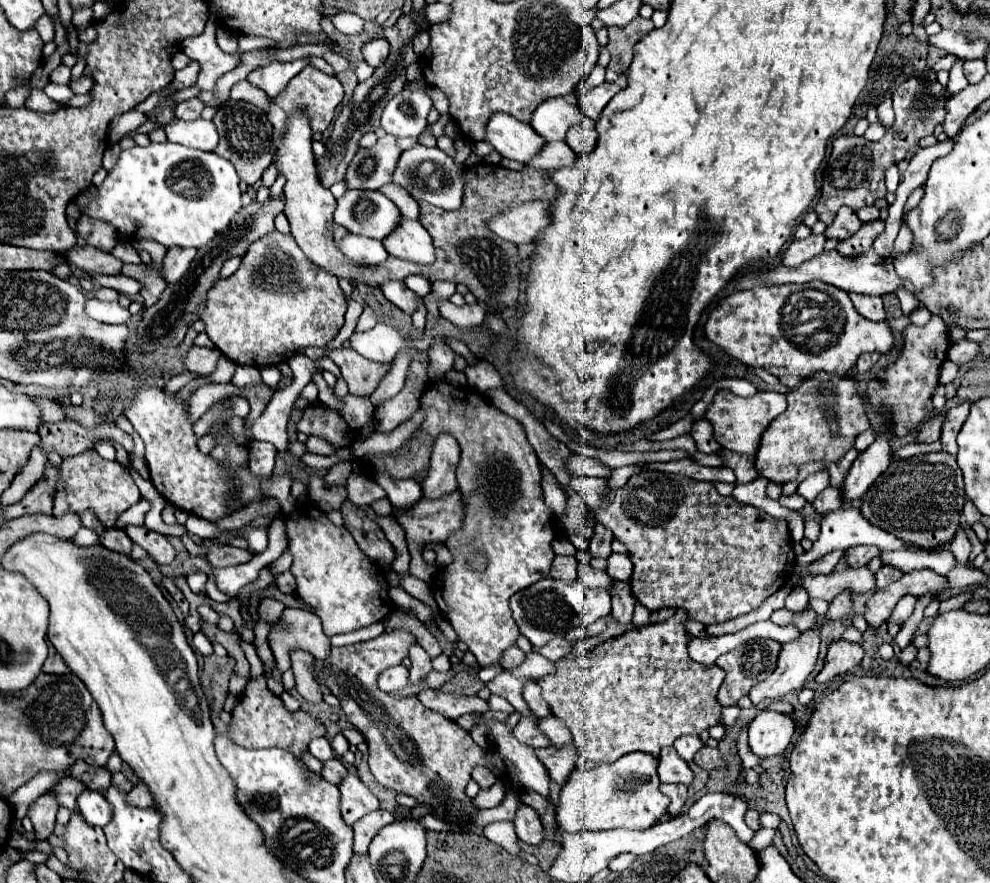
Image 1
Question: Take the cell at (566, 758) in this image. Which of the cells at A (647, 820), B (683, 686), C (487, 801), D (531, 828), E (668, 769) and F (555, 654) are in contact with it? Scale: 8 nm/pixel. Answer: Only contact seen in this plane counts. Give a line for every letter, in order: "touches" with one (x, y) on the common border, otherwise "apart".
A: touches (571, 773)
B: touches (577, 750)
C: apart
D: apart
E: apart
F: apart

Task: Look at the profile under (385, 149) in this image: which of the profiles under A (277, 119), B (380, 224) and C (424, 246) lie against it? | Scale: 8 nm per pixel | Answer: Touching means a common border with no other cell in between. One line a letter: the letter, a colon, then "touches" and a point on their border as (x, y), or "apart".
A: apart
B: touches (363, 189)
C: apart

